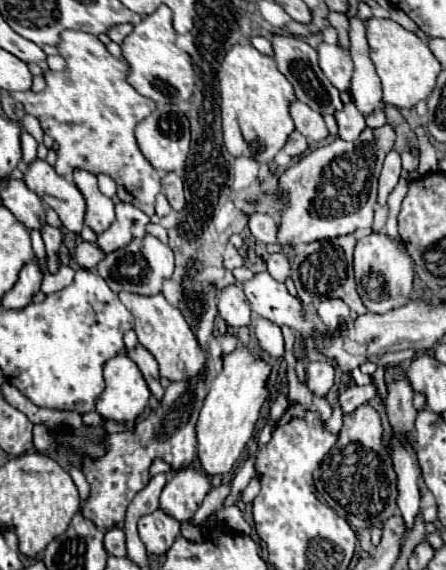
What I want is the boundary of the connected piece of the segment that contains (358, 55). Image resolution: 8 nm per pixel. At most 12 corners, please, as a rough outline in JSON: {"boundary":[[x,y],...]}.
{"boundary":[[350,18],[352,98],[366,116],[384,108],[366,22]]}

